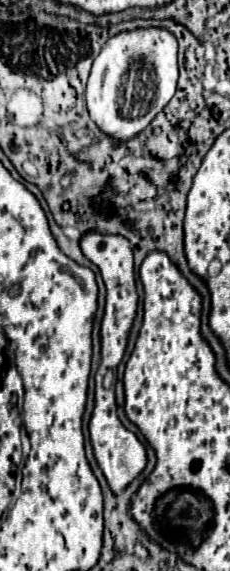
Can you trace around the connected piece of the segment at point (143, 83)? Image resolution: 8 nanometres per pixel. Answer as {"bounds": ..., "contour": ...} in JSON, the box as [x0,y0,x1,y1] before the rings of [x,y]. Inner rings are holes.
{"bounds":[87,27,177,141],"contour":[[[147,27],[113,35],[105,41],[91,67],[87,83],[89,115],[109,137],[127,141],[143,131],[171,101],[177,79],[177,39],[171,31]]]}

